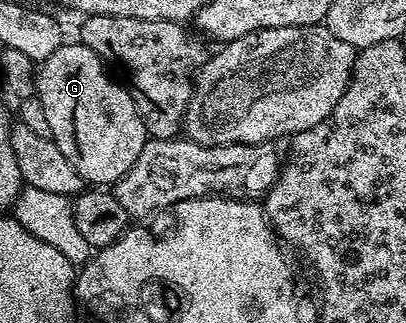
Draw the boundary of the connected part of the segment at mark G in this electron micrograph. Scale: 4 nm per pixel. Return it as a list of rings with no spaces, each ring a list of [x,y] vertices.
[[[66,41],[61,44],[51,57],[47,57],[37,67],[37,90],[35,98],[43,105],[43,113],[47,116],[47,125],[51,125],[49,138],[59,145],[59,153],[75,165],[75,173],[89,185],[112,185],[135,165],[139,153],[143,153],[143,145],[147,138],[145,122],[139,113],[137,103],[129,96],[126,87],[107,70],[105,62],[87,45],[80,41]]]

